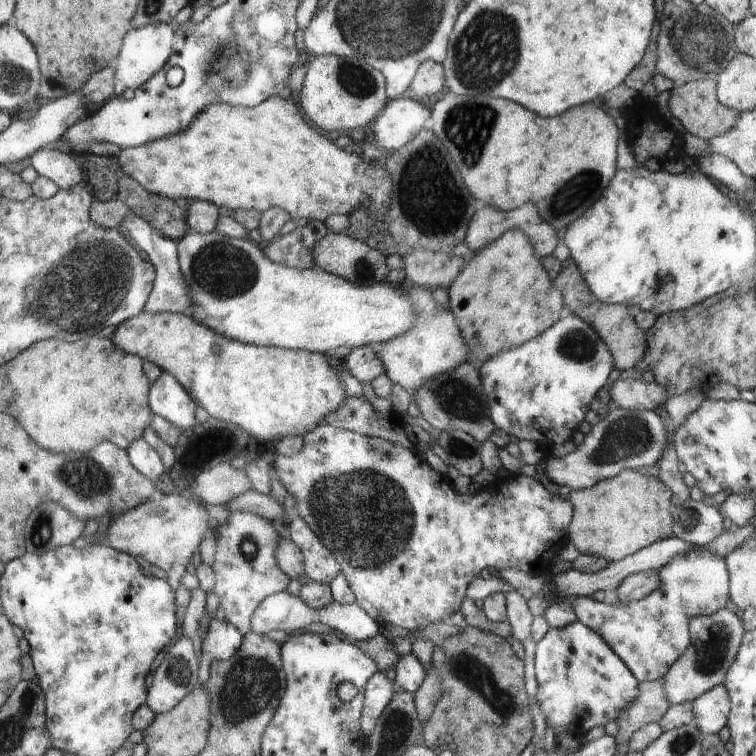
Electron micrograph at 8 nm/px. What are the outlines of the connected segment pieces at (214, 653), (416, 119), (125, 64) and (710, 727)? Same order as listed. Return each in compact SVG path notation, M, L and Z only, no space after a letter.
M213 618L210 621L209 629L206 637L202 641L202 658L200 658L200 684L206 684L209 679L209 672L211 662L216 660L226 660L236 654L236 651L240 648L243 641L243 634L228 621L220 621Z
M408 94L393 99L382 109L381 116L369 126L369 139L384 150L398 150L408 145L420 133L430 110Z
M156 23L130 30L130 38L124 38L122 50L116 58L114 92L116 96L122 95L127 88L140 89L146 81L149 81L156 73L165 66L172 52L172 38L174 30L171 23Z
M723 684L693 701L694 720L707 735L716 735L727 726L730 709L731 700Z

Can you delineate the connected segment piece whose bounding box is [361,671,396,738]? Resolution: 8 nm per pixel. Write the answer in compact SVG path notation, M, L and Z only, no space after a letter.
M378 671L369 678L364 689L365 710L361 718L361 732L366 734L367 738L374 732L376 721L389 705L395 691L394 683L384 672Z

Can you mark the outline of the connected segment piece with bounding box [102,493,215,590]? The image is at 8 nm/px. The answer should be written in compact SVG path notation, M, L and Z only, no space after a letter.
M179 494L159 495L156 499L138 503L132 510L113 517L106 528L103 543L130 556L142 556L166 572L170 586L176 590L185 575L188 563L208 532L215 530L214 521L201 503L187 500Z

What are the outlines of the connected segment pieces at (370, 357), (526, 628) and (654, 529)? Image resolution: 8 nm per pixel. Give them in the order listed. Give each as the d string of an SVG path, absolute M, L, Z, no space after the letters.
M366 345L354 347L342 362L344 369L348 370L356 380L366 383L372 382L385 372L384 365L376 356L375 346Z
M519 591L507 592L505 598L511 636L516 640L520 640L522 646L524 646L524 652L530 654L530 652L534 652L535 640L531 631L534 616L528 608L527 601Z
M624 469L616 477L600 481L589 489L572 491L569 494L569 501L573 503L573 522L569 526L569 540L582 555L602 557L607 562L621 561L656 541L672 536L673 516L668 512L670 498L672 492L666 483L662 484L658 478L641 474L636 469Z

